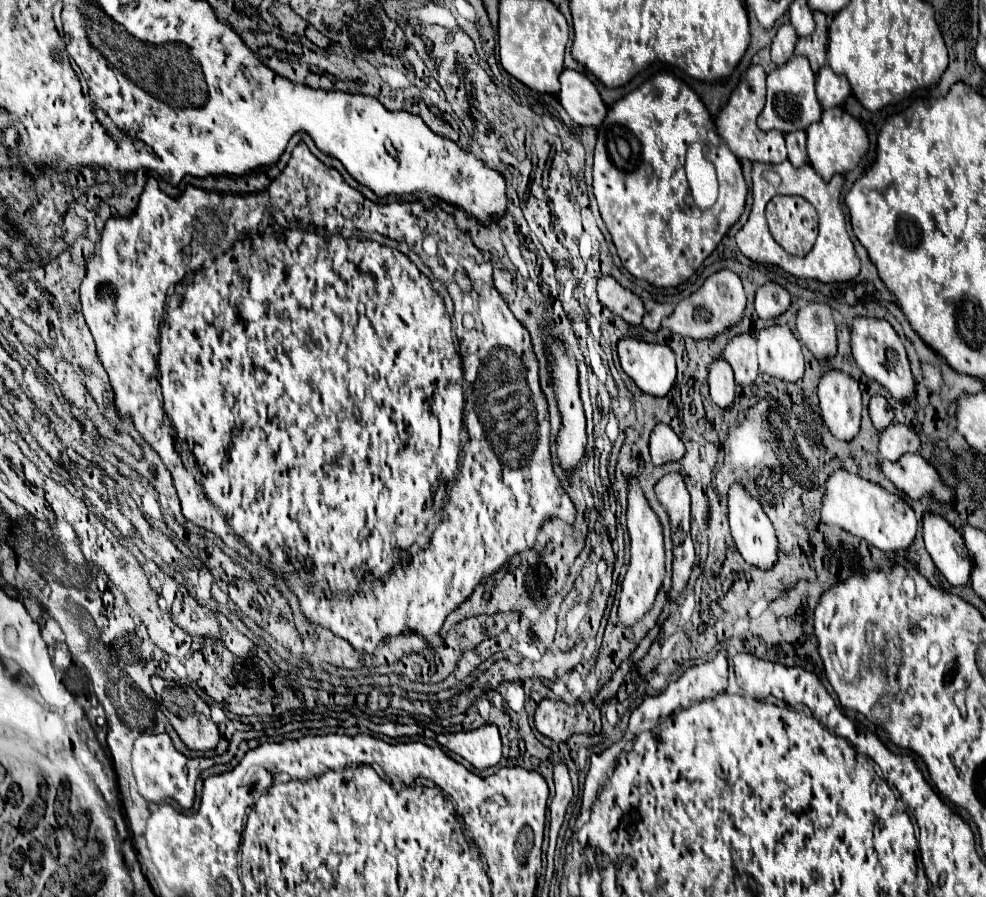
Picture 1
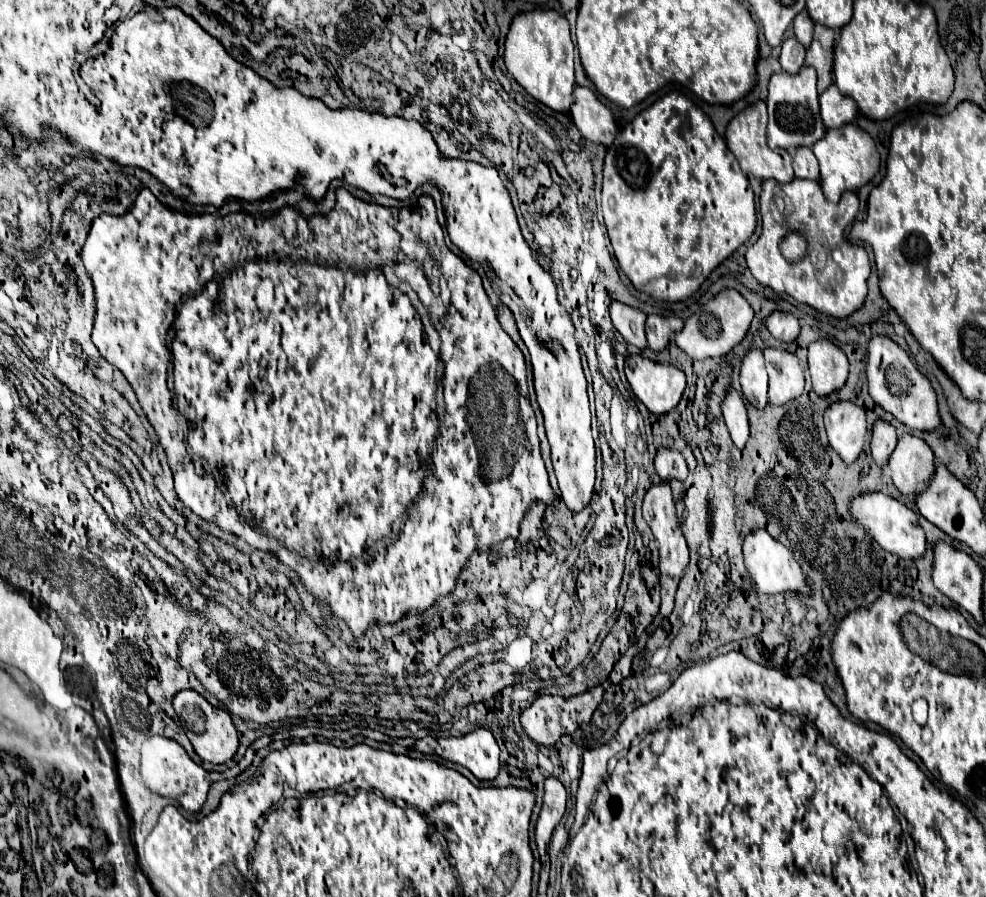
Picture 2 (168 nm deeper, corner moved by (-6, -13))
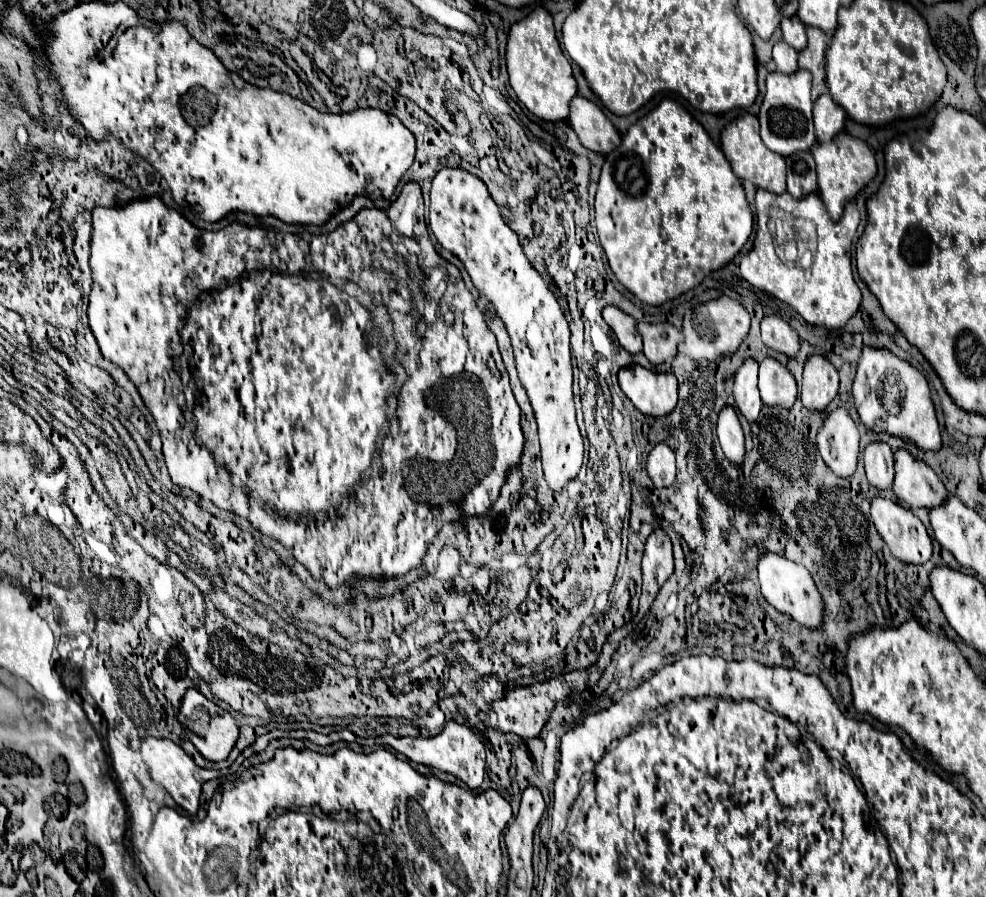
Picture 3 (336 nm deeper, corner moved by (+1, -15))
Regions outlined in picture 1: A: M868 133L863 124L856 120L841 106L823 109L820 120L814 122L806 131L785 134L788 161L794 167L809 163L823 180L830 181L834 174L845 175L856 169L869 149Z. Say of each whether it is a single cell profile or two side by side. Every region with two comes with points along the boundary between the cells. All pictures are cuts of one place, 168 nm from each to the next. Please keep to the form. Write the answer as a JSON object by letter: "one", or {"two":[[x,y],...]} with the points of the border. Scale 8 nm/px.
{"A":{"two":[[805,131],[805,150],[809,162]]}}

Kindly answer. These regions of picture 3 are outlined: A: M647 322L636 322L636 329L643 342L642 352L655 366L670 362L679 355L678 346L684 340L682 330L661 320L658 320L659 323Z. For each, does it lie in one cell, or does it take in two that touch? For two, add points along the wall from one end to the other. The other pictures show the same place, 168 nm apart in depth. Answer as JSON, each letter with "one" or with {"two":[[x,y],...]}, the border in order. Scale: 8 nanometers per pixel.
{"A":"one"}

